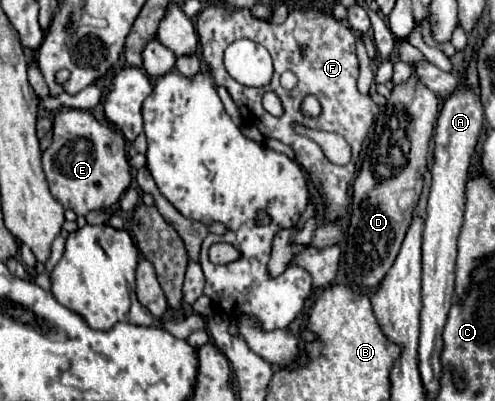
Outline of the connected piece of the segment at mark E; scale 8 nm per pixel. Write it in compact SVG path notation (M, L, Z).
M60 109L56 113L52 145L42 153L42 165L52 197L76 215L112 207L132 181L122 133L96 121L90 111L80 109Z

